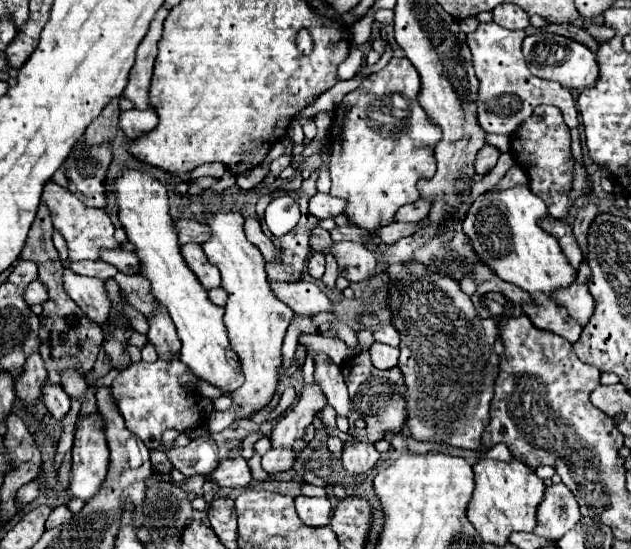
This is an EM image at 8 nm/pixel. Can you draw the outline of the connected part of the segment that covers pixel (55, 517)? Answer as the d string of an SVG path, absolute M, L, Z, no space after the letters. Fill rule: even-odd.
M58 505L58 507L50 513L50 517L48 517L48 521L46 521L46 529L54 529L54 527L66 523L70 517L72 517L70 509L68 509L66 505Z

